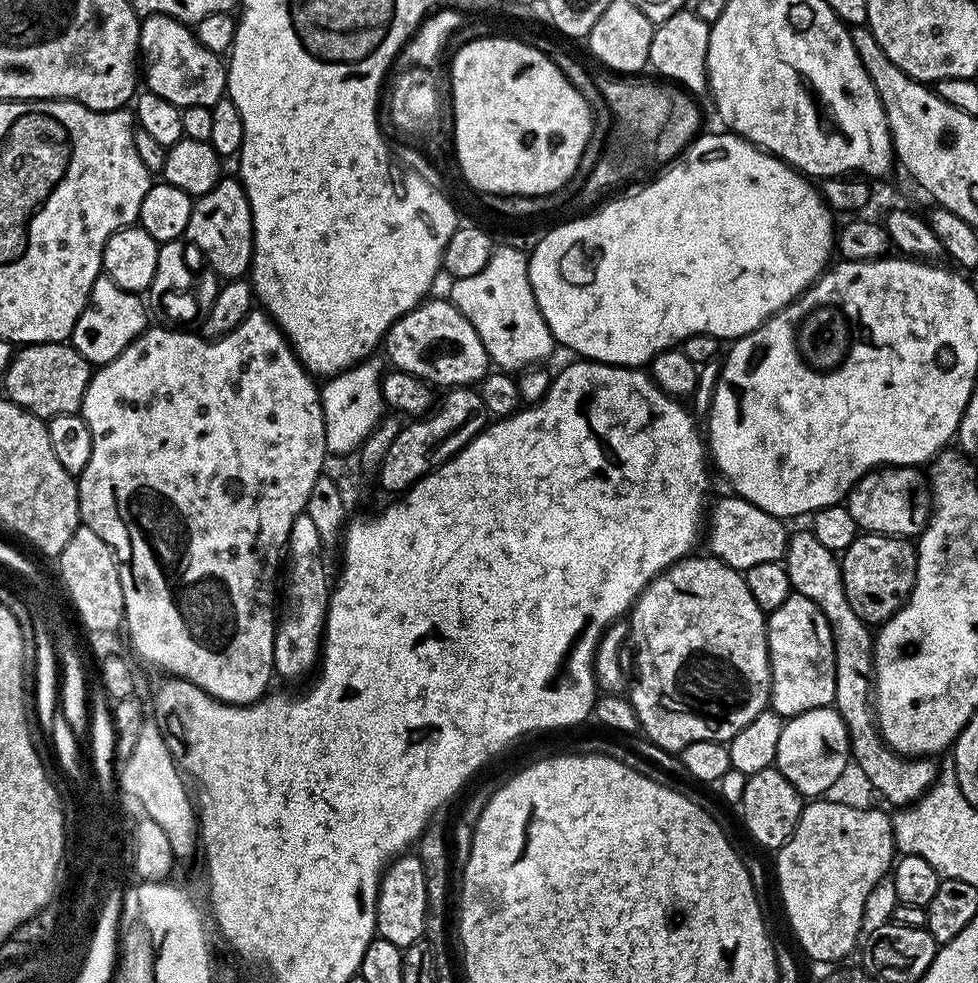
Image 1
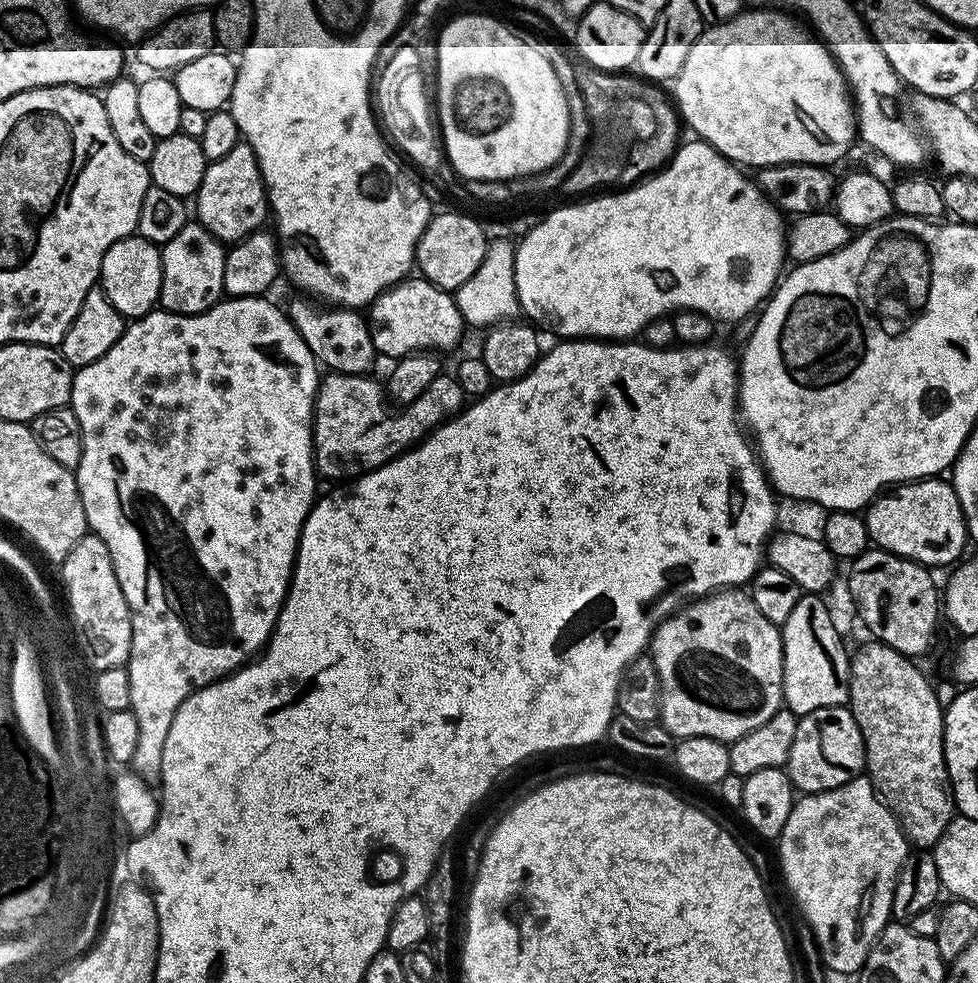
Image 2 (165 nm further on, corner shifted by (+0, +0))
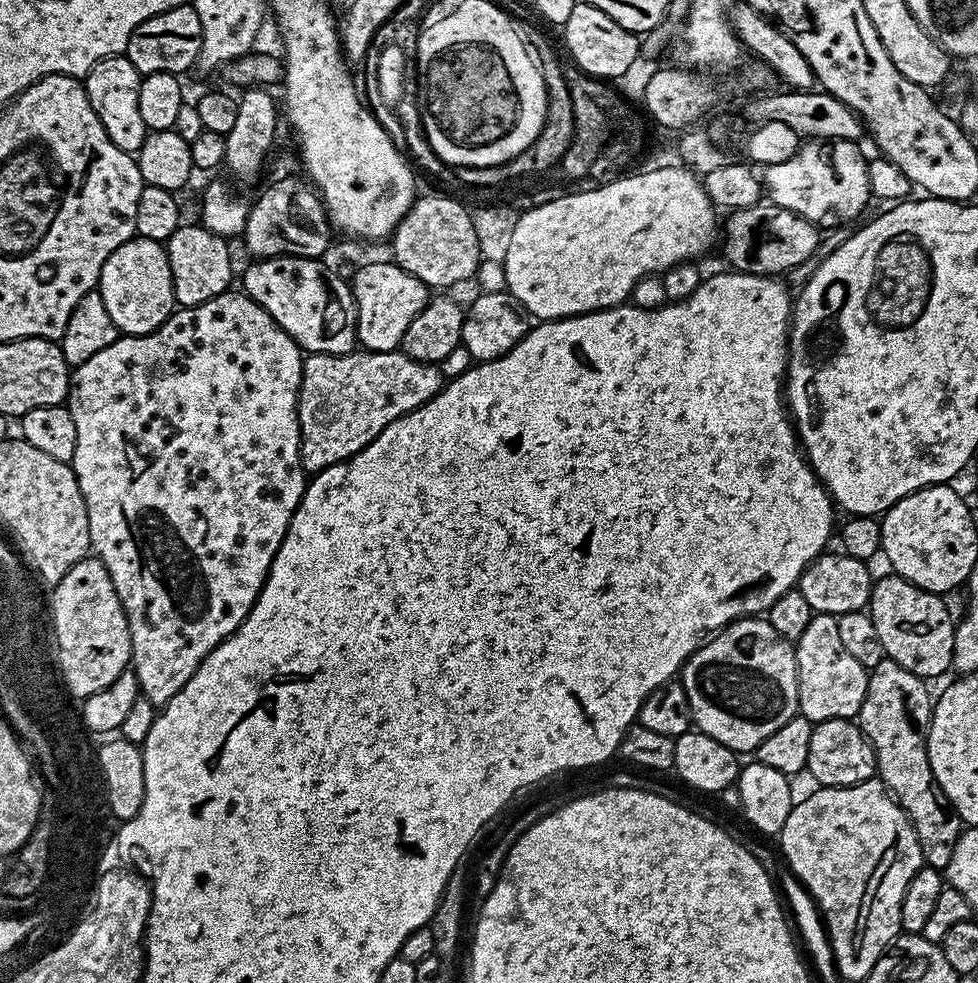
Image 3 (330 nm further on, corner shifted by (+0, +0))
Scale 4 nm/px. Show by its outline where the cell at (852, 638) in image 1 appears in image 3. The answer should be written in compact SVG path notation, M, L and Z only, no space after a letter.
M880 658L876 665L871 665L866 698L860 707L858 723L860 731L872 743L872 749L876 755L878 779L892 793L900 809L912 822L912 829L916 831L916 837L924 855L924 864L929 868L944 870L950 862L950 854L954 854L954 846L962 831L962 821L960 815L953 810L946 794L941 788L937 788L935 780L932 779L928 757L928 727L932 721L934 696L933 693L928 693L928 688L924 684L927 684L925 677L910 674L910 670L898 666L898 662Z

